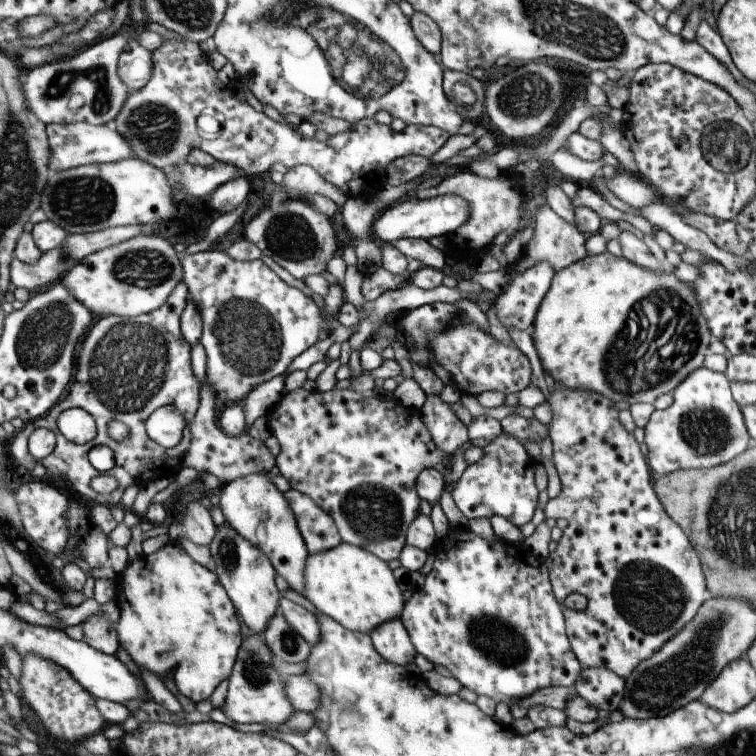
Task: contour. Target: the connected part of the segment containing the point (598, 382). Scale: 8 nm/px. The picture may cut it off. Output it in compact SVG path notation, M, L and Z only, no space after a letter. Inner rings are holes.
M608 251L598 256L586 255L586 258L583 258L580 262L575 262L555 273L550 288L548 288L546 296L542 298L542 302L540 302L537 309L538 312L535 314L529 333L542 364L542 370L546 370L552 376L555 384L566 388L566 390L597 392L602 396L606 396L614 404L622 401L630 405L632 403L653 404L654 400L661 394L671 394L691 372L703 366L704 359L710 354L709 345L714 340L712 333L706 326L706 320L702 316L702 310L698 306L696 294L694 294L691 286L686 286L684 282L680 282L668 269L664 272L652 272L652 270L646 270L642 266L636 266L636 264L628 262L624 257L614 256ZM642 318L646 318L650 324L642 324Z

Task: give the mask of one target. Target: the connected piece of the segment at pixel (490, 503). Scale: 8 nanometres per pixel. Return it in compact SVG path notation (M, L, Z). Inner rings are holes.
M504 431L495 435L483 450L484 456L469 465L457 481L452 492L456 506L468 519L498 515L514 526L524 526L536 512L539 491L534 483L534 470L539 461L533 460L524 446Z

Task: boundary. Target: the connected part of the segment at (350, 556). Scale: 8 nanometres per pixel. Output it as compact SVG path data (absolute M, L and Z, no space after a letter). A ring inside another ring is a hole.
M341 542L332 550L309 554L306 560L304 597L320 612L334 618L344 628L362 634L390 620L400 618L404 596L386 561L370 551Z

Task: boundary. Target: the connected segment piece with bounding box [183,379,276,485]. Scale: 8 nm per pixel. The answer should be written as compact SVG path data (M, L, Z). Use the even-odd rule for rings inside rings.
M206 379L201 388L200 397L200 404L190 428L191 442L183 457L183 467L194 468L199 474L213 474L221 480L222 485L250 474L267 474L276 465L276 456L268 452L268 448L262 441L252 438L248 432L233 437L224 434L224 431L216 426L216 413L220 412L225 404L220 398L216 398L212 386L206 382Z

